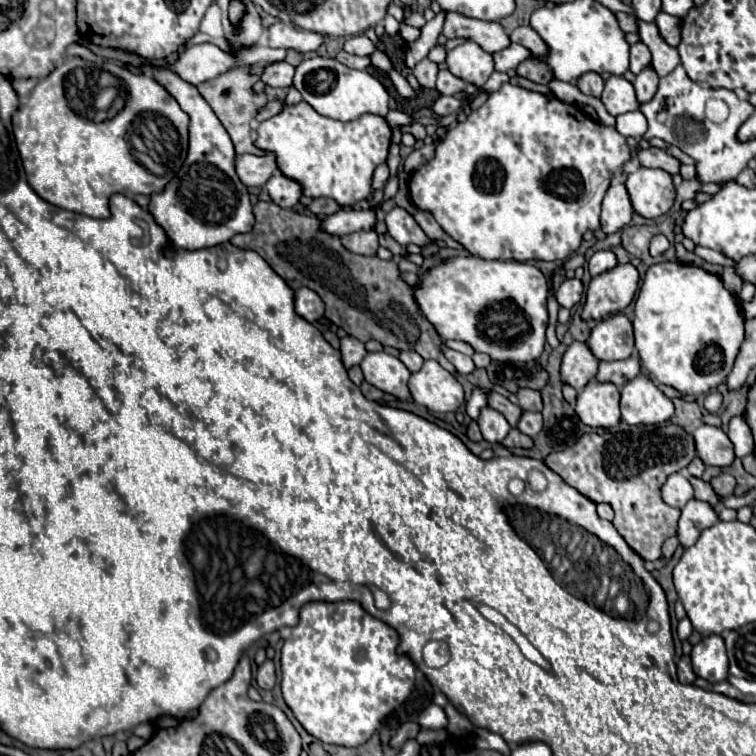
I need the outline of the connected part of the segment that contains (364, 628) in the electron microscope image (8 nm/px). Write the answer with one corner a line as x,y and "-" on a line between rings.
356,601
308,603
300,611
298,625
292,627
290,637
282,645
282,697
300,725
322,743
342,747
364,745
390,713
408,699
414,685
416,665
408,655
398,655
396,645
398,633
368,615

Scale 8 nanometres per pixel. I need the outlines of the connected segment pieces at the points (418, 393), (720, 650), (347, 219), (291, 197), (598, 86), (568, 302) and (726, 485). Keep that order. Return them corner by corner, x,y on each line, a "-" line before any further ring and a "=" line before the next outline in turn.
424,361
422,369
410,375
410,395
416,405
436,413
456,411
464,403
464,391
438,361
=
720,635
704,637
692,649
694,673
710,683
720,683
728,679
728,657
724,649
724,639
=
354,209
354,211
338,211
338,213
332,213
332,215
324,217
320,221
320,229
324,233
344,237
348,233
356,233
356,231
364,231
364,229
374,229
374,223
376,223
374,211
370,211
370,209
356,211
=
276,171
268,183
266,183
266,191
270,195
270,199
278,205
278,207
294,207
298,205
302,193
300,193
300,185
296,185
296,181
288,181
288,177
284,177
280,171
=
588,71
588,73
584,73
584,75
578,79
576,87
578,87
584,95
594,95
594,97
600,97
600,93
603,92
604,88
604,79
602,79
598,73
=
566,279
558,291
556,291
556,299
562,307
566,309
572,309
580,299
582,299
582,293
584,293
584,287
582,287
582,281
578,279
=
720,473
720,475
712,477
710,485
712,485
712,489
714,489
720,497
728,497
728,495
732,495
732,493
734,493
736,479
734,479
732,475
728,475
728,473

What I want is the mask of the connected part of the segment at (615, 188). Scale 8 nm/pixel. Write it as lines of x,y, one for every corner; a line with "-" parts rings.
612,185
606,191
606,197
602,201
602,215
600,215
600,225
606,235
620,231
626,227
632,219
632,203
630,197
624,189
624,185

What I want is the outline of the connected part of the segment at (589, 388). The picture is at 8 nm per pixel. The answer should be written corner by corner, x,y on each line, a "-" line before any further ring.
592,379
580,393
576,401
576,415
588,427
610,429
620,423
620,391
616,385
596,385

